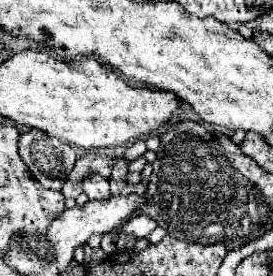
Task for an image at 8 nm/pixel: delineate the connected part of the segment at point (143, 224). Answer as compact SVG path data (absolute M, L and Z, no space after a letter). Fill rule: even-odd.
M141 214L141 216L133 216L127 224L123 224L123 228L119 228L117 236L133 234L135 238L147 238L155 228L157 228L157 222L145 214Z

